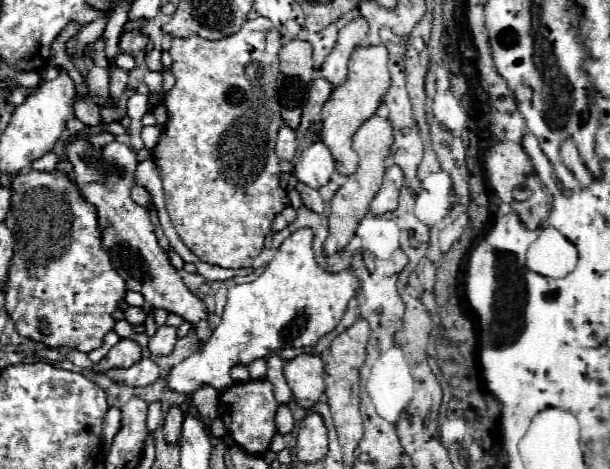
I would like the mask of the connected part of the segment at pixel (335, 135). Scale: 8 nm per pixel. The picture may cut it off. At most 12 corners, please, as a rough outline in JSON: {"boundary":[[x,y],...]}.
{"boundary":[[356,47],[322,107],[322,141],[352,175],[352,135],[390,87],[388,49]]}

